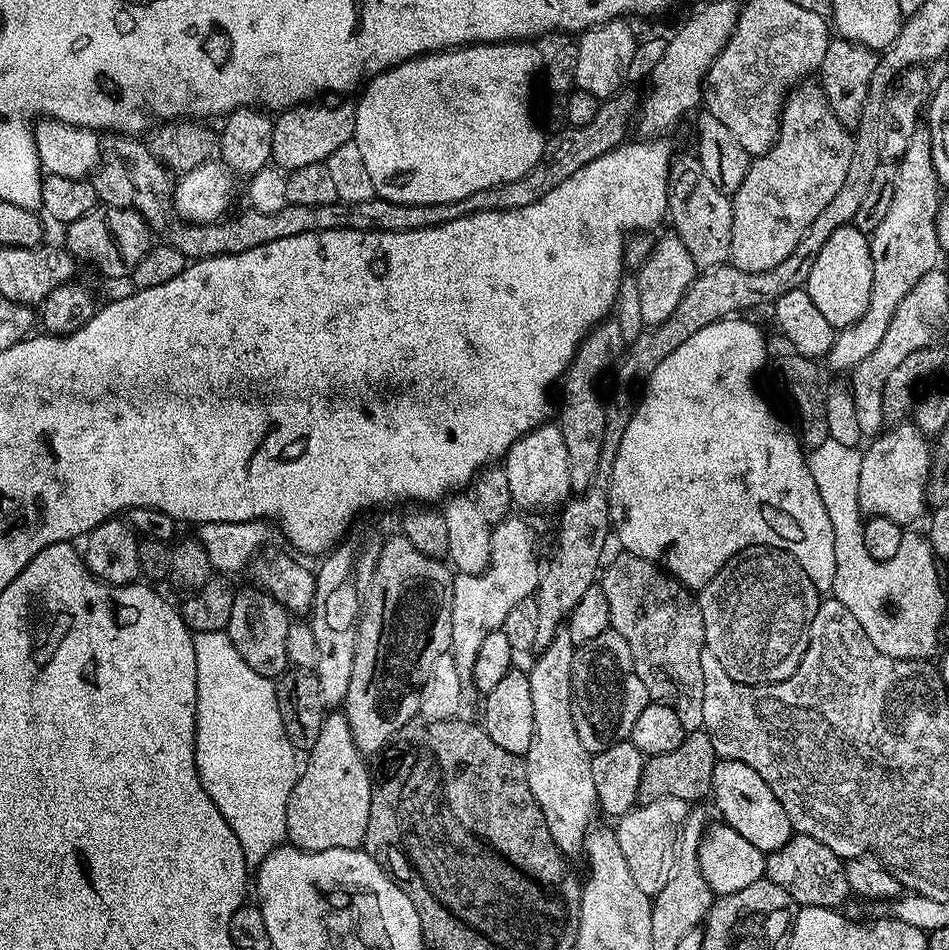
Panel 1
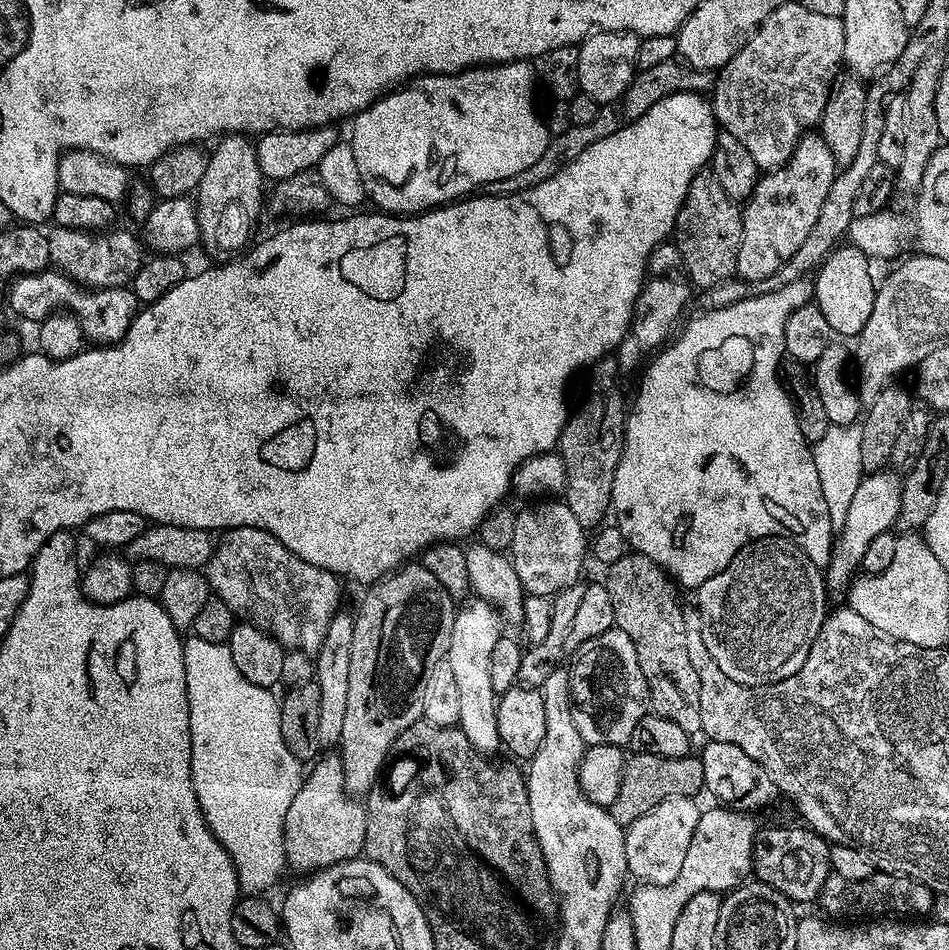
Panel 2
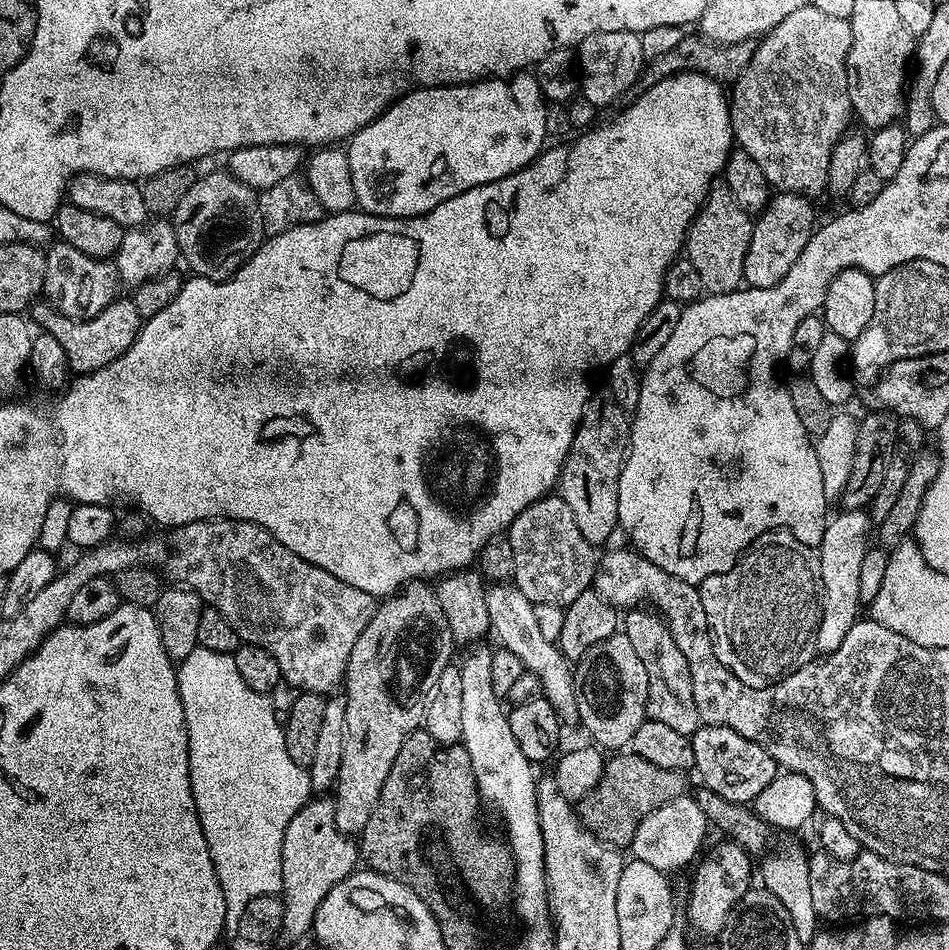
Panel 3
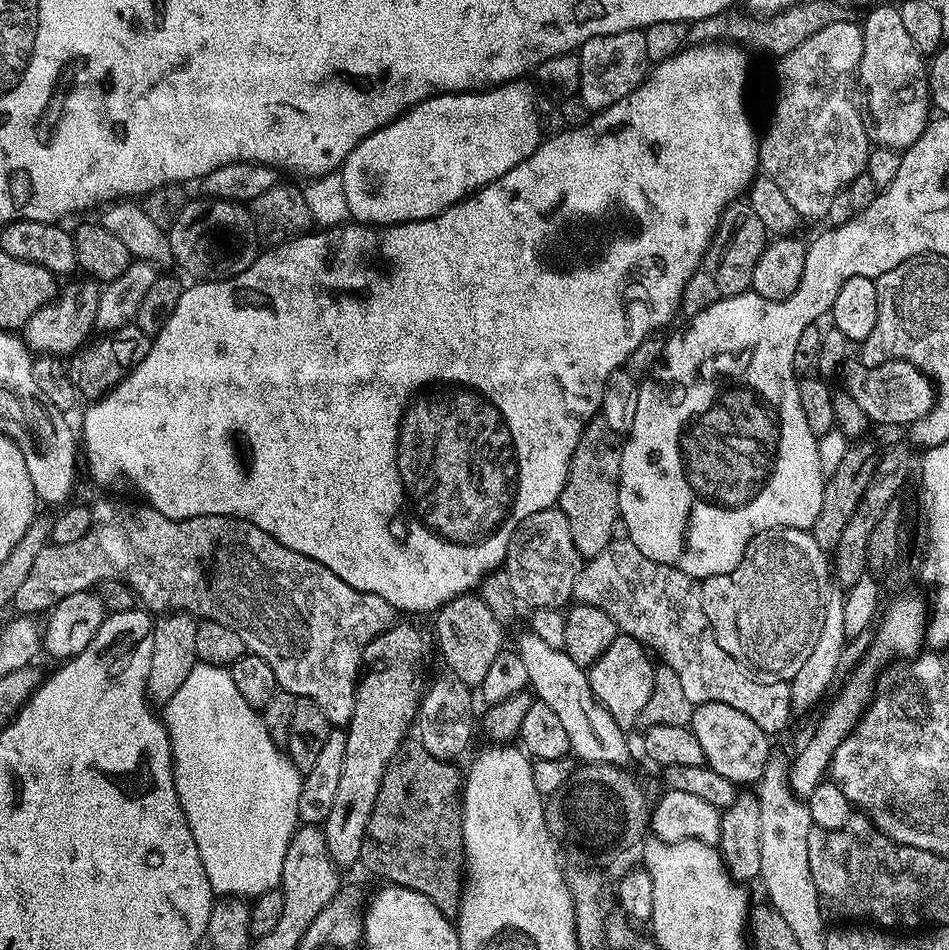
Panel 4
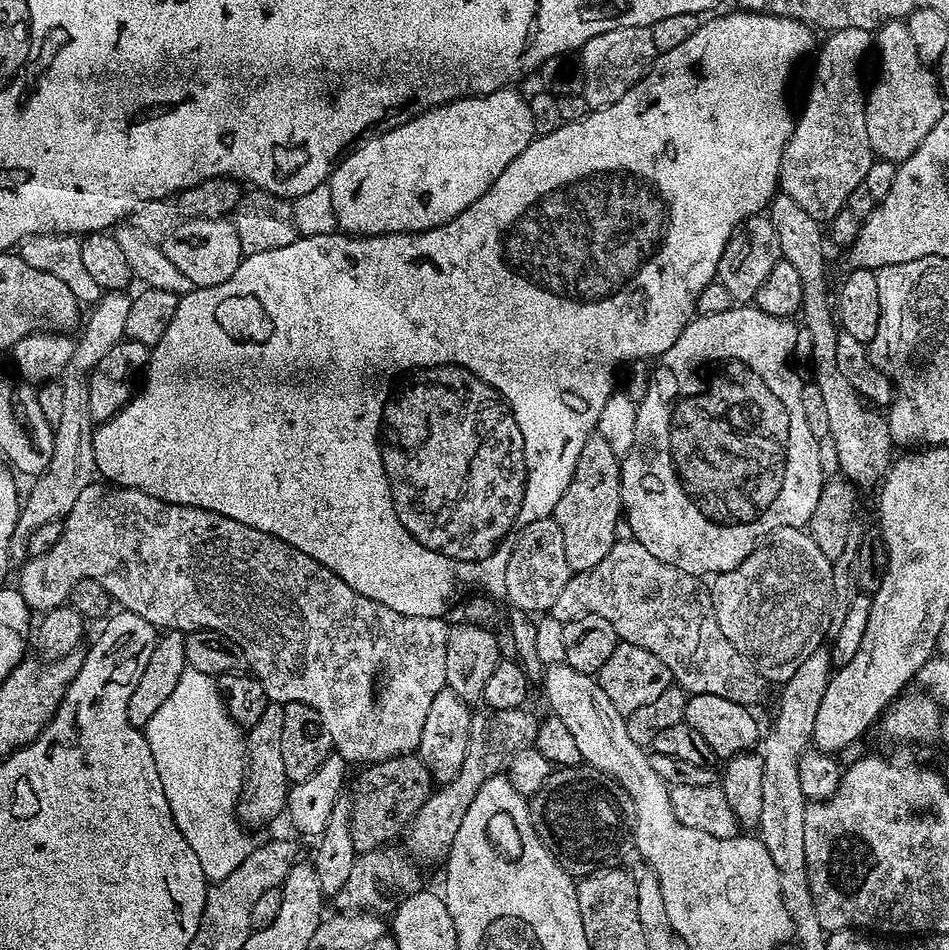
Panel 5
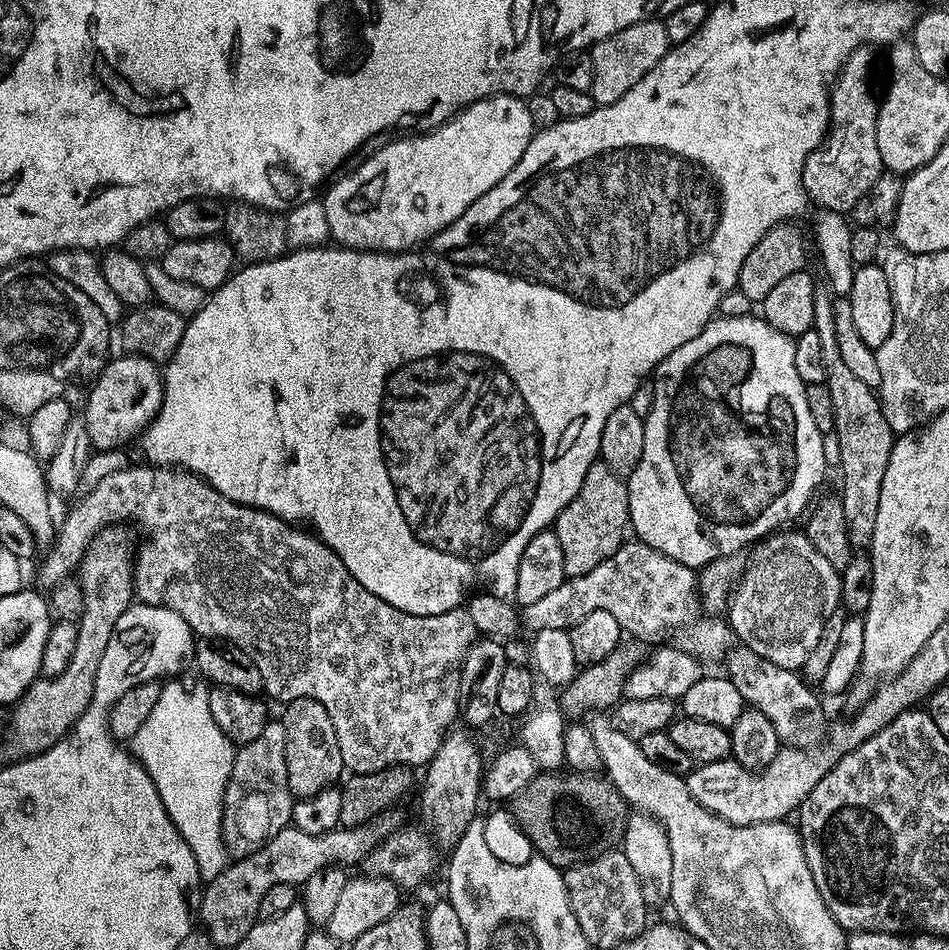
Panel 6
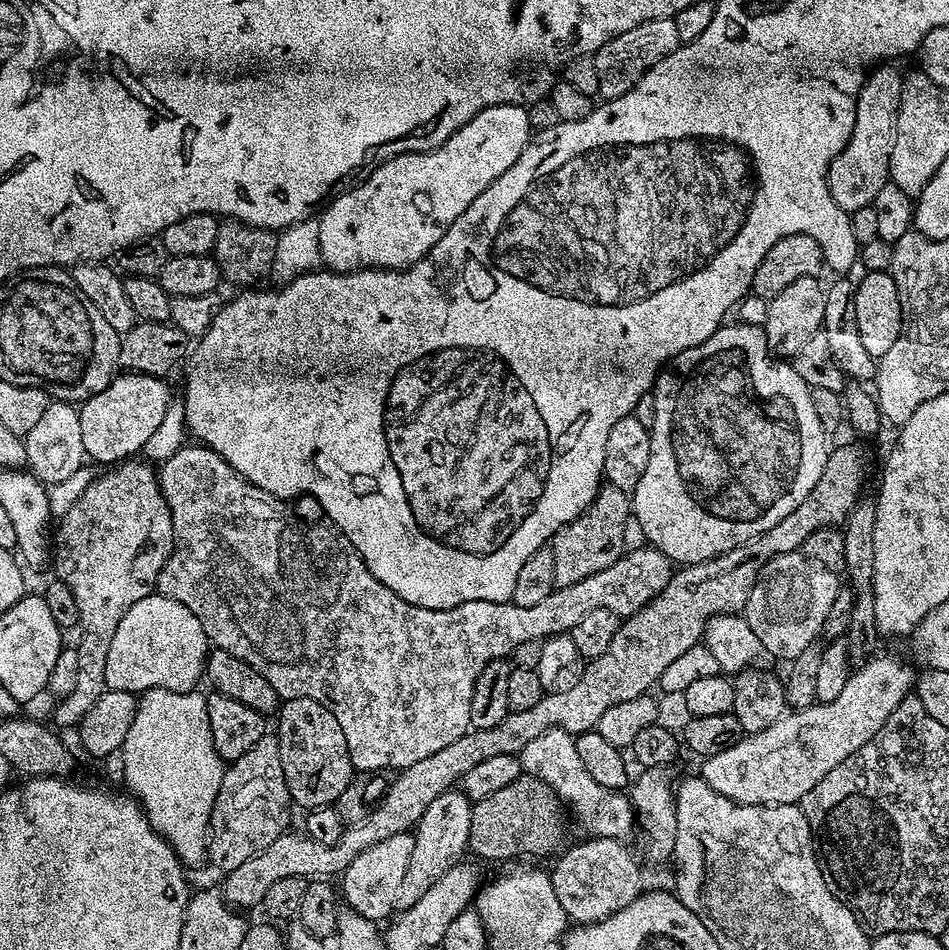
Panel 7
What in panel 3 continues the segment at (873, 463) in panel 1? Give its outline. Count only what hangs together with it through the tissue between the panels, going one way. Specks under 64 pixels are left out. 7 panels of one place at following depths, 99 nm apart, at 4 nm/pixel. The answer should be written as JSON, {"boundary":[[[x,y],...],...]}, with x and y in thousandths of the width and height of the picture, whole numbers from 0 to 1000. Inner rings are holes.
{"boundary":[[[885,537],[872,548],[866,562],[864,582],[864,658],[860,673],[861,687],[878,686],[891,672],[896,659],[900,659],[907,647],[906,622],[904,621],[904,596],[908,596],[908,587],[913,587],[917,569],[915,569],[915,542],[910,537]]]}

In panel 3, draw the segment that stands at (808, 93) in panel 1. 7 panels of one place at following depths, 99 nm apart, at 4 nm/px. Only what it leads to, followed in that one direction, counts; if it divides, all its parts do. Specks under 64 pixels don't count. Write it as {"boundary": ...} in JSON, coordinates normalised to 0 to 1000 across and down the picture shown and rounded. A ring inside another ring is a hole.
{"boundary":[[[819,201],[810,209],[804,223],[800,224],[799,231],[792,237],[790,263],[786,263],[784,281],[784,299],[787,302],[820,301],[820,297],[824,297],[824,293],[832,288],[832,280],[841,276],[841,267],[845,267],[845,263],[849,263],[849,255],[856,253],[858,237],[861,235],[860,219],[856,215],[859,214],[842,202]]]}

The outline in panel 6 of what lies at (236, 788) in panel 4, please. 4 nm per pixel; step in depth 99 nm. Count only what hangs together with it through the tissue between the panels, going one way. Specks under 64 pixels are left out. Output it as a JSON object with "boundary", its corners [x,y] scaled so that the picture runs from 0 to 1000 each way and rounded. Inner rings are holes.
{"boundary":[[[202,712],[195,716],[178,715],[170,723],[166,739],[159,748],[158,756],[150,760],[150,768],[145,768],[145,773],[138,777],[137,791],[148,801],[154,815],[158,815],[171,840],[171,848],[175,848],[175,857],[179,857],[188,878],[196,882],[196,891],[200,891],[204,907],[209,907],[212,927],[218,928],[230,924],[230,920],[234,920],[234,916],[242,908],[242,900],[235,882],[235,848],[250,788],[244,779],[238,777],[234,768],[230,768],[230,760],[226,760],[226,752],[221,752],[220,721],[214,715]]]}

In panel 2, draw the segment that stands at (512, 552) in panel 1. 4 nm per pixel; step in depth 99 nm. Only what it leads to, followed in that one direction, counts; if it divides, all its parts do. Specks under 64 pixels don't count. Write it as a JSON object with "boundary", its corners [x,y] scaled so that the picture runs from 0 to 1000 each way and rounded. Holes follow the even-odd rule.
{"boundary":[[[497,629],[490,640],[486,639],[478,651],[478,663],[474,667],[471,695],[483,722],[485,760],[483,765],[504,791],[511,794],[528,791],[529,784],[523,759],[525,731],[516,722],[516,688],[529,668],[526,644],[510,632]]]}

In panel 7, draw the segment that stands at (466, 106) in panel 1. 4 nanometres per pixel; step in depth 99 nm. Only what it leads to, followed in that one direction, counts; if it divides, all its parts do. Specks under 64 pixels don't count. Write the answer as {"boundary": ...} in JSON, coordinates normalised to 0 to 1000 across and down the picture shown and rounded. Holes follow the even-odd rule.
{"boundary":[[[526,109],[495,124],[491,133],[484,135],[477,143],[470,145],[470,149],[466,149],[466,154],[457,158],[421,160],[408,165],[404,169],[406,173],[397,172],[387,187],[359,201],[336,224],[335,255],[340,281],[351,286],[375,286],[378,282],[420,284],[440,276],[451,268],[462,251],[466,251],[466,246],[474,242],[474,238],[489,224],[491,217],[495,217],[495,213],[499,213],[499,208],[504,208],[504,204],[508,204],[512,196],[529,187],[529,183],[533,183],[533,179],[537,179],[542,171],[546,171],[546,162],[550,162],[561,142],[555,113]]]}

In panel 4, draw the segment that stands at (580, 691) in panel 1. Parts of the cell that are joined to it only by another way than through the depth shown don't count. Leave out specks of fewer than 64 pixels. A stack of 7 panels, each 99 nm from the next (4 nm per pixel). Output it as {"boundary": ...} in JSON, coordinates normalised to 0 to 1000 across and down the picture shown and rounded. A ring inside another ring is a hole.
{"boundary":[[[651,667],[643,678],[643,684],[630,693],[623,703],[619,704],[622,724],[632,741],[647,756],[652,766],[665,768],[671,765],[677,747],[685,733],[691,718],[692,700],[687,699],[684,683],[666,669]]]}

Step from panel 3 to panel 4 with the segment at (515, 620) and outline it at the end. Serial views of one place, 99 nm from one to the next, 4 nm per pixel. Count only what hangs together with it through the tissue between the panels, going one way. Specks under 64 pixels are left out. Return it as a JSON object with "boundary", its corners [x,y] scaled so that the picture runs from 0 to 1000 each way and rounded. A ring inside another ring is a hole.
{"boundary":[[[553,663],[542,678],[543,685],[548,687],[560,727],[588,756],[596,767],[596,777],[601,777],[601,788],[612,801],[621,804],[661,805],[662,779],[659,767],[652,766],[645,753],[636,746],[622,724],[620,708],[599,692],[593,682],[579,680],[560,663]]]}

